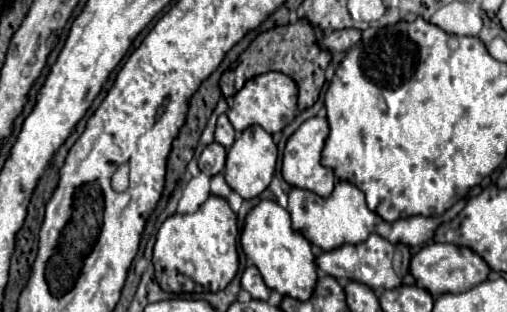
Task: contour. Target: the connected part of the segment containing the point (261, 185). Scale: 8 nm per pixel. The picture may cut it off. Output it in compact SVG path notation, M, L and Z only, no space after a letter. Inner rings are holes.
M251 125L229 147L223 175L233 191L237 191L243 199L253 199L269 187L275 173L275 165L277 165L277 145L273 137L259 125Z

